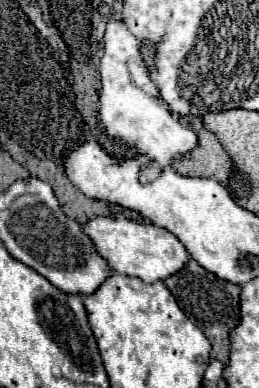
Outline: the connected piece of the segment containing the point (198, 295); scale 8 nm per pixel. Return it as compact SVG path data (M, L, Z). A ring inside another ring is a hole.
M189 259L189 263L179 273L165 279L165 285L169 287L173 297L177 297L177 303L185 311L185 315L193 317L195 325L203 329L203 333L211 341L213 345L211 357L215 357L217 361L223 363L223 367L227 367L229 365L229 337L241 321L241 313L239 313L241 287L221 281L219 277L203 269L195 259Z

